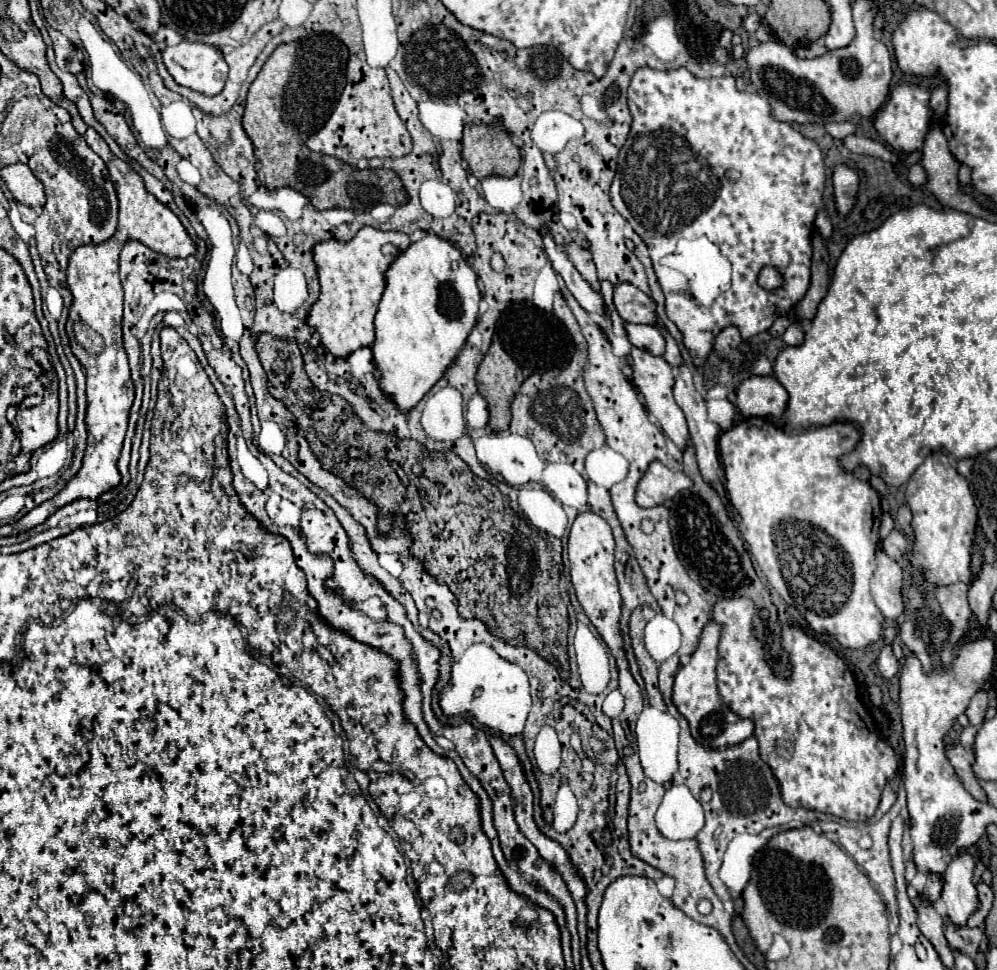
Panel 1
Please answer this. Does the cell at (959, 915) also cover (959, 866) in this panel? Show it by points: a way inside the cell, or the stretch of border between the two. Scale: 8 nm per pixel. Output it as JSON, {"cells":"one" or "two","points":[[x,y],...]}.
{"cells":"one","points":[[955,891]]}

